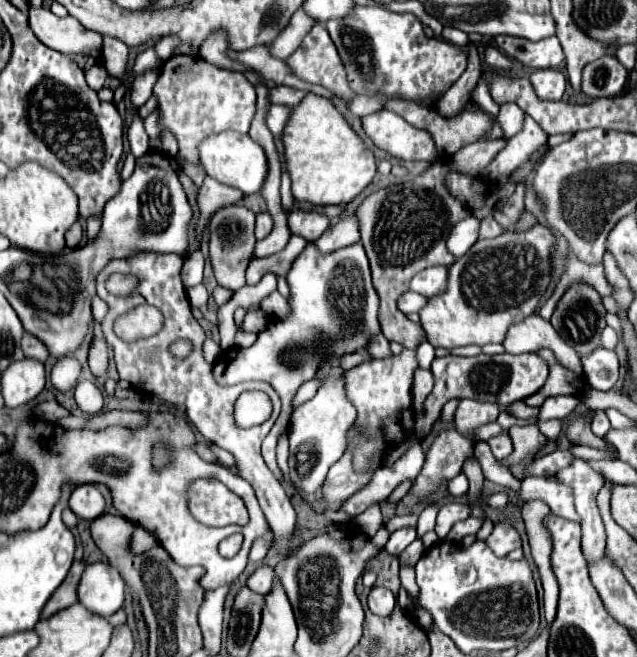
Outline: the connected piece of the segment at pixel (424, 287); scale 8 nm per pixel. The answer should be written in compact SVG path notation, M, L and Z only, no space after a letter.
M428 267L420 271L410 281L410 291L416 291L426 297L434 297L436 293L444 293L444 285L448 283L448 267Z

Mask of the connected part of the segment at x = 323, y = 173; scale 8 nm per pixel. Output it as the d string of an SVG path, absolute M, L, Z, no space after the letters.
M308 93L290 113L282 131L286 171L296 201L312 205L344 205L372 183L376 173L374 153L352 131L338 109L324 97Z

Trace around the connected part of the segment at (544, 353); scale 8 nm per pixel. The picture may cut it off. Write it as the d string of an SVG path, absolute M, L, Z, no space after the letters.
M548 349L538 351L540 357L544 357L544 361L548 361L548 381L544 383L544 389L540 389L540 393L534 393L532 397L526 397L524 403L530 407L540 407L548 397L552 395L576 395L584 391L584 379L578 377L576 373L568 371L566 367L562 367L556 359L554 353Z

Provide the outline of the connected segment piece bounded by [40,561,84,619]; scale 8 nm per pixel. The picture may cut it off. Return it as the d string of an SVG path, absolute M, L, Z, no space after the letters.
M76 561L72 565L72 569L68 571L68 577L66 577L64 585L60 585L60 589L56 589L56 593L52 595L52 601L48 601L48 605L44 607L44 613L40 613L40 619L50 617L50 615L58 613L60 609L66 609L66 607L78 603L76 587L78 587L78 581L80 581L82 571L84 571L84 563L82 561Z

